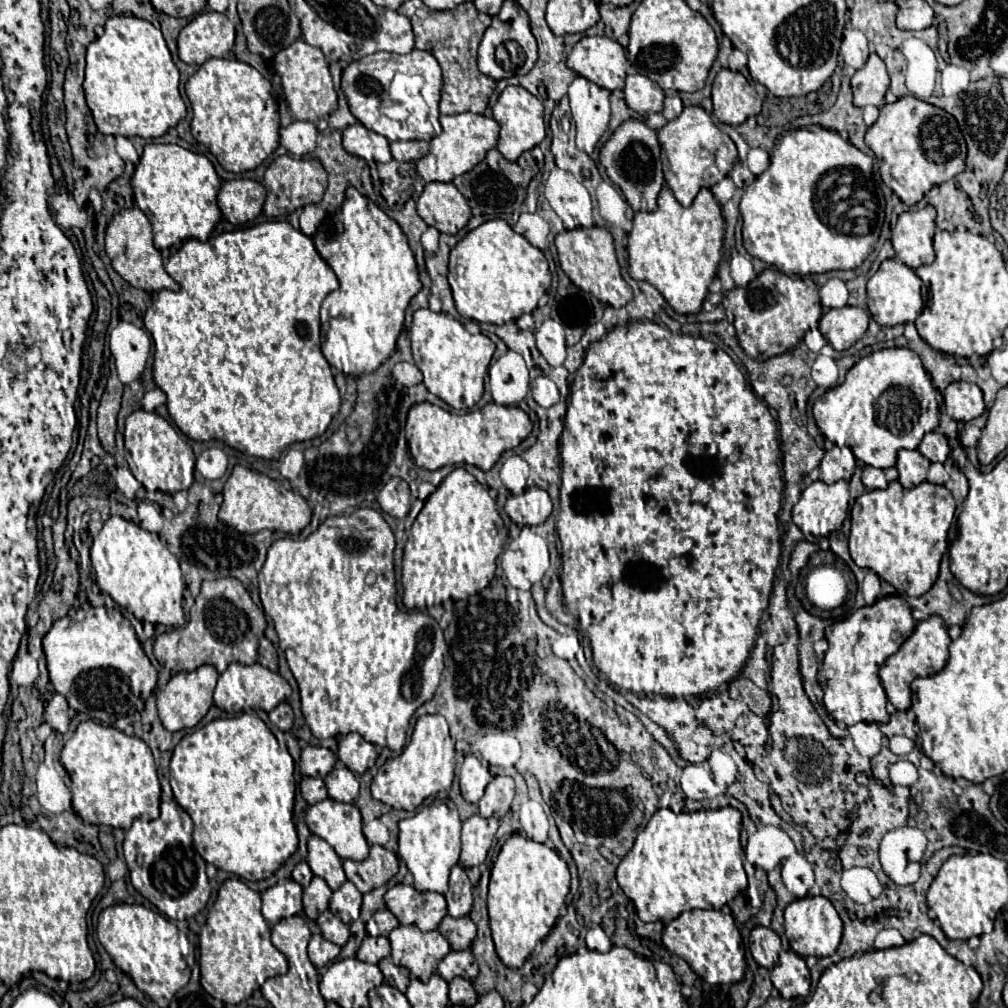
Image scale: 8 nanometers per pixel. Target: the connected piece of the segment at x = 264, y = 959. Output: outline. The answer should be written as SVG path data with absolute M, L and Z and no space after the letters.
M228 878L220 890L208 920L200 930L200 982L202 988L224 1004L246 1000L268 978L286 974L288 962L270 942L270 926L260 912L260 894L250 890L242 880Z

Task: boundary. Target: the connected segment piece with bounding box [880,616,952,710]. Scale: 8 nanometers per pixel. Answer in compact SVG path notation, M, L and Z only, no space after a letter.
M930 616L928 620L918 622L916 630L912 632L912 636L900 646L900 650L896 654L892 654L882 666L880 666L880 680L882 686L886 690L888 700L892 702L892 706L896 710L908 710L912 704L912 690L910 690L910 682L918 676L934 676L936 672L940 672L948 660L948 646L950 646L950 636L948 636L948 628L946 622L940 616Z

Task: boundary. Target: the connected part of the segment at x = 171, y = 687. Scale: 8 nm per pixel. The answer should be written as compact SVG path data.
M204 664L192 672L180 672L180 674L172 676L170 682L166 684L166 688L158 692L158 702L156 702L164 728L168 732L176 732L176 730L196 726L206 716L208 708L212 706L212 692L214 692L216 680L218 680L218 672L214 666L208 666L208 664Z

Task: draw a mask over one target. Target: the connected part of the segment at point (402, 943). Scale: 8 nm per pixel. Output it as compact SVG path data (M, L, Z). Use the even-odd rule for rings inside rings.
M414 924L394 928L388 938L392 944L394 964L408 968L412 976L424 982L436 972L438 962L450 952L448 940L438 930L422 932Z

